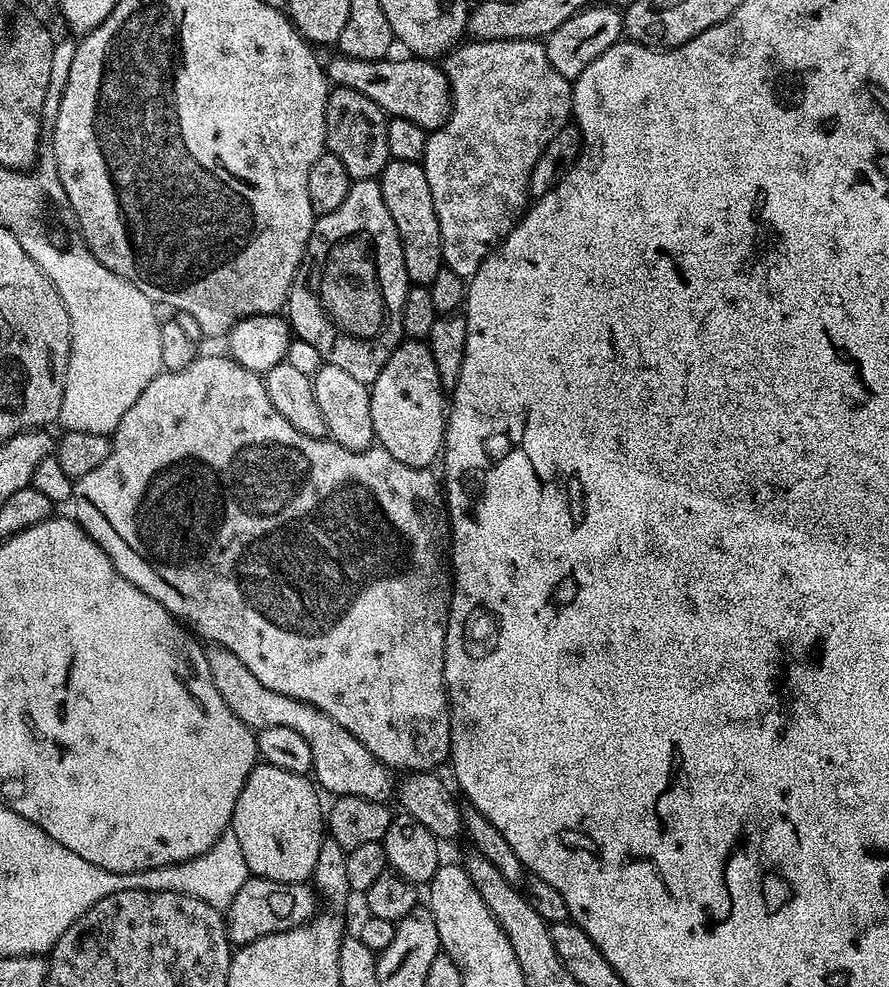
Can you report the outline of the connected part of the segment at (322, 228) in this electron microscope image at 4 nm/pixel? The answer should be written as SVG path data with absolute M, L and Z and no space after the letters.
M379 179L358 180L352 183L338 210L315 217L300 271L288 291L286 319L299 339L310 342L310 346L322 354L325 364L339 366L358 378L358 382L370 386L378 374L382 374L382 366L404 336L402 302L406 302L409 287L402 242L394 218L390 218L390 210L386 210L386 202L382 202Z

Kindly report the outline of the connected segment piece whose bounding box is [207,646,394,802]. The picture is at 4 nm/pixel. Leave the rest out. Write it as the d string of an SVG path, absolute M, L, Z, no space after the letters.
M212 646L207 649L207 653L210 678L214 678L214 686L218 686L222 702L226 702L226 706L234 710L234 714L244 725L253 730L266 726L290 726L290 730L298 730L298 734L302 734L302 738L310 742L314 780L325 793L332 792L333 797L353 796L381 802L391 801L391 796L393 799L393 773L387 764L374 758L374 754L370 754L370 750L366 750L366 746L362 746L362 742L358 742L358 738L354 738L350 730L338 726L338 722L334 722L334 718L330 718L322 710L262 686L262 682L258 682L258 678L254 678L254 674L250 674L250 670L242 666L241 660L225 648Z

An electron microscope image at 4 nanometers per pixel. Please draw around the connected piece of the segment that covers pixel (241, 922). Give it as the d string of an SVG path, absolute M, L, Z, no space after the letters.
M249 878L238 890L238 894L234 894L234 902L230 902L226 910L228 939L233 945L239 946L254 942L272 932L296 928L305 920L311 920L317 915L316 904L318 905L318 893L311 883L291 884Z

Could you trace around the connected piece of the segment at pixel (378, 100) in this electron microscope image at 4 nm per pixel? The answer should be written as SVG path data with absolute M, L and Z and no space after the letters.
M333 54L326 60L326 75L335 87L358 90L358 94L366 94L370 102L374 102L389 117L406 118L406 122L414 122L414 126L422 126L425 130L441 128L452 113L452 88L443 67L428 58L407 58L408 60L355 60L349 56Z

